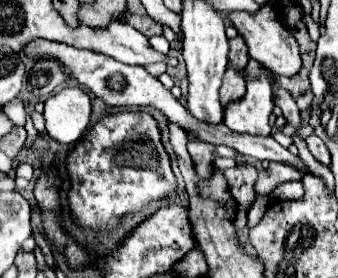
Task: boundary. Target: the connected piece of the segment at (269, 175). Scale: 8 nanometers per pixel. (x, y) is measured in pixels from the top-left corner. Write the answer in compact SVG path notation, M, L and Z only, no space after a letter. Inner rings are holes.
M271 162L265 170L259 172L259 178L255 182L255 194L267 196L271 194L279 184L289 180L301 180L303 176L297 172L297 168L289 168L289 164L277 164Z

